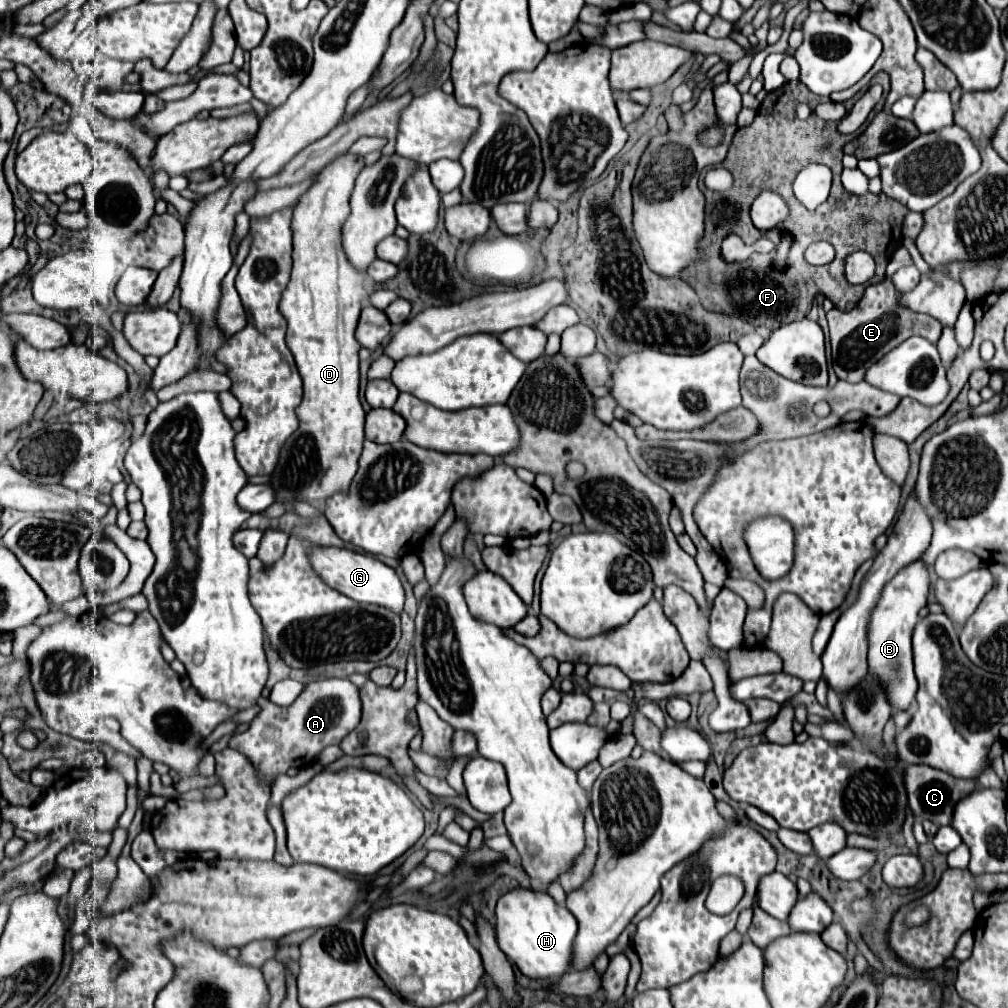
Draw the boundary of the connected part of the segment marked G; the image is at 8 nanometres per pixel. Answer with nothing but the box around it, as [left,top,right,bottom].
[311,547,405,615]

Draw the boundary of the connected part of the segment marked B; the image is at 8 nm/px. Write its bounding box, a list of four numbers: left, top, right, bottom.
[869,561,929,709]

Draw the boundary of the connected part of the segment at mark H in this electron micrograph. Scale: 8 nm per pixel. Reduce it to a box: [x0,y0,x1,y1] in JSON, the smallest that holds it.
[495,887,577,981]

